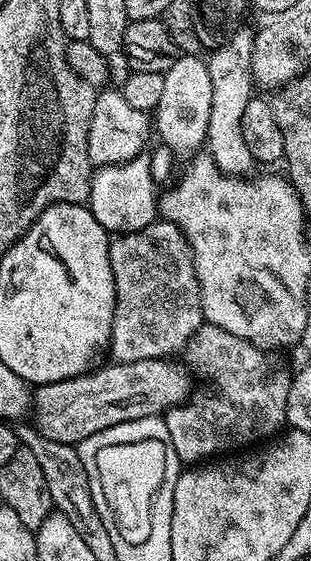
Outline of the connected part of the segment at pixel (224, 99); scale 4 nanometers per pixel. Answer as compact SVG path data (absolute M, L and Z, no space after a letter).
M237 29L227 36L228 39L212 56L207 56L210 73L210 125L206 140L207 154L212 156L218 169L226 175L244 177L254 167L250 149L246 149L246 140L242 137L242 113L254 97L254 80L252 77L252 50L255 34L250 30Z

